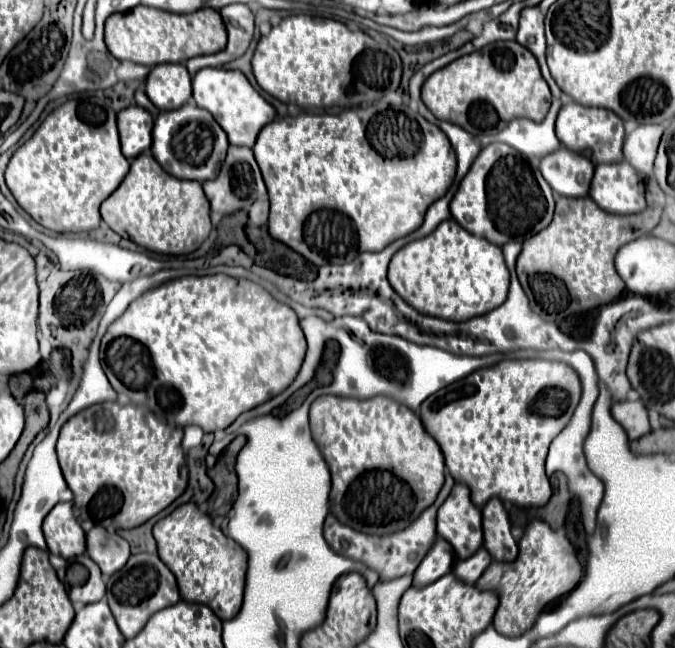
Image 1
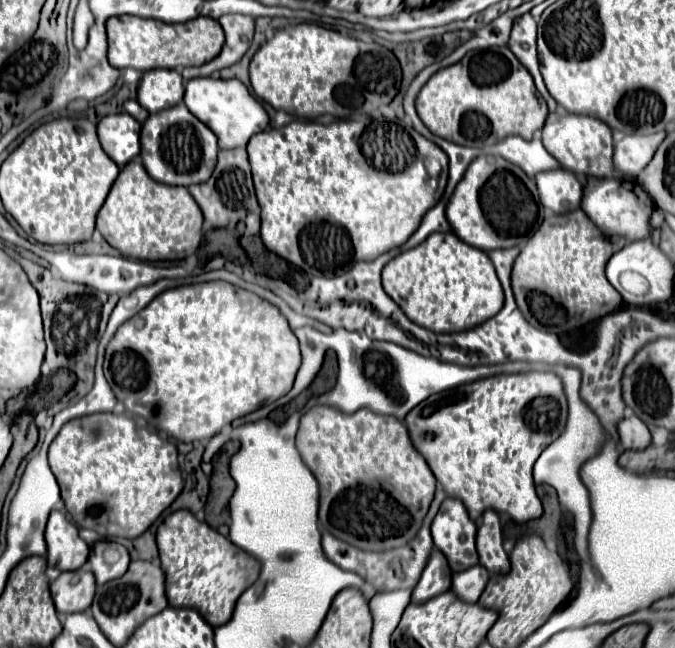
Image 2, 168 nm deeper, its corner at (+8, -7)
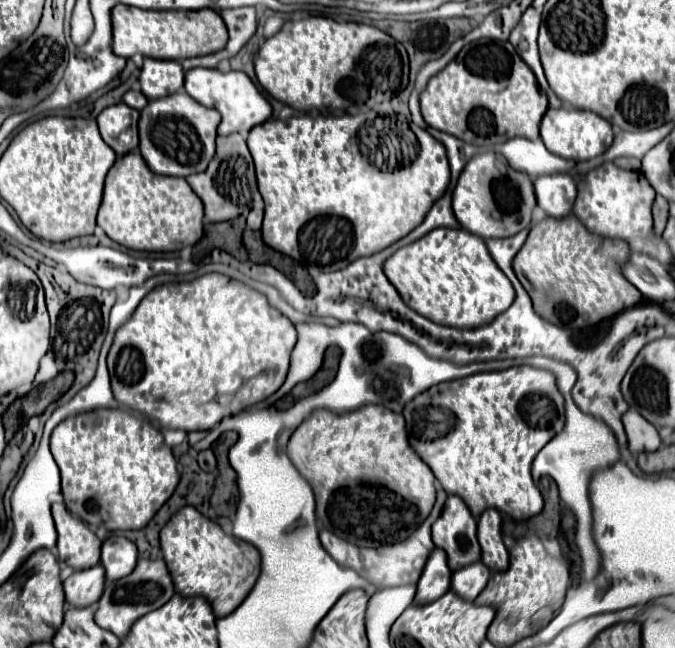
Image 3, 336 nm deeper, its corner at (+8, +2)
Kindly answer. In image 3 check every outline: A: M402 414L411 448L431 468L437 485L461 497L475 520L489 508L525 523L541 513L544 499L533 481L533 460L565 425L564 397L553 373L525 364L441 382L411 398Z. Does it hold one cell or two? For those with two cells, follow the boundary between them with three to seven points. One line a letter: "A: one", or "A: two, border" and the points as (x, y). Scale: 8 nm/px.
A: one

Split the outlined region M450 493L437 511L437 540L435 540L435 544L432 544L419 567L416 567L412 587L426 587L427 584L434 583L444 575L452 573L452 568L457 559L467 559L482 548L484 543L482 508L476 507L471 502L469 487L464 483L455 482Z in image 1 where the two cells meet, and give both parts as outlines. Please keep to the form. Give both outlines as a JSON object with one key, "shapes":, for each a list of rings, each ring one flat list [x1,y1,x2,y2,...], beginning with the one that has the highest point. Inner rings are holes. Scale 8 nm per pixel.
{"shapes":[[[455,482,450,493,437,511,436,530,451,544,456,558,463,560,484,543,482,508,471,502,469,487,464,483]],[[437,536,435,544,432,544,419,567,416,567,412,587,426,587,427,584,434,583,444,575,452,573,456,560,455,550,451,544]]]}

